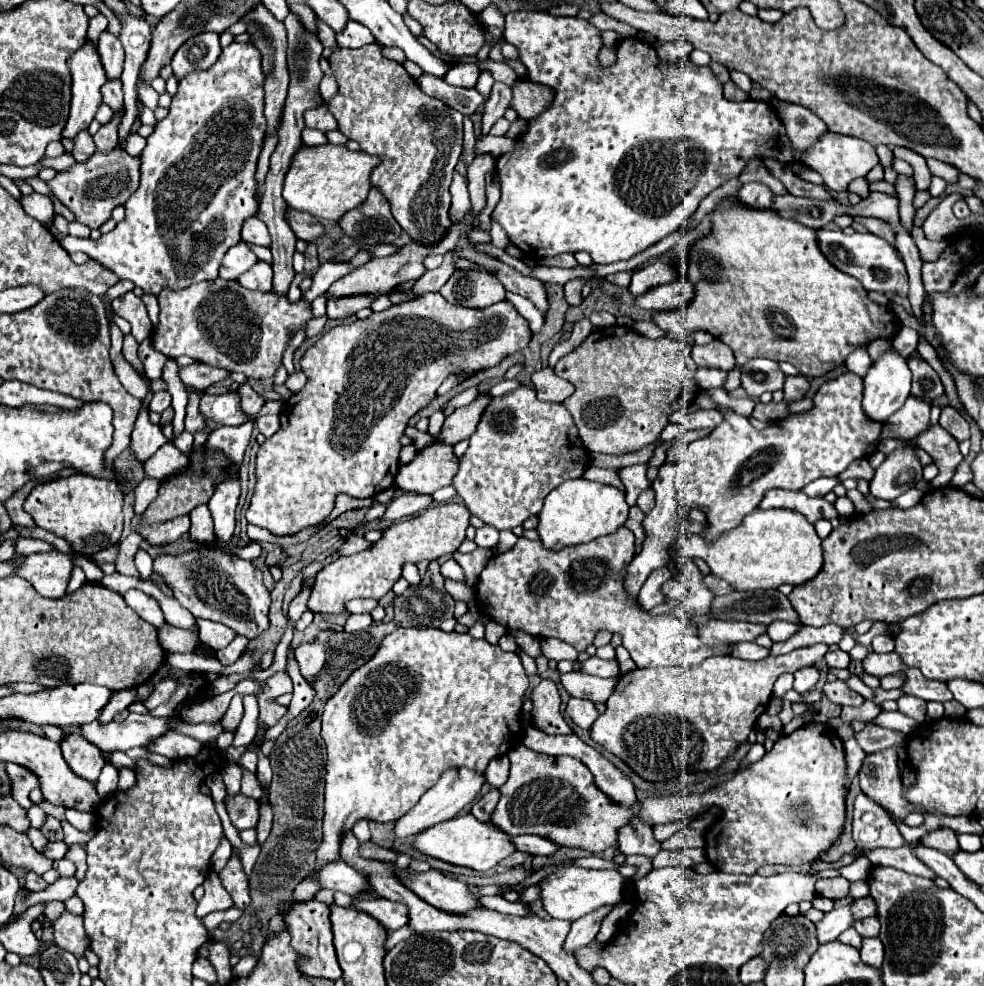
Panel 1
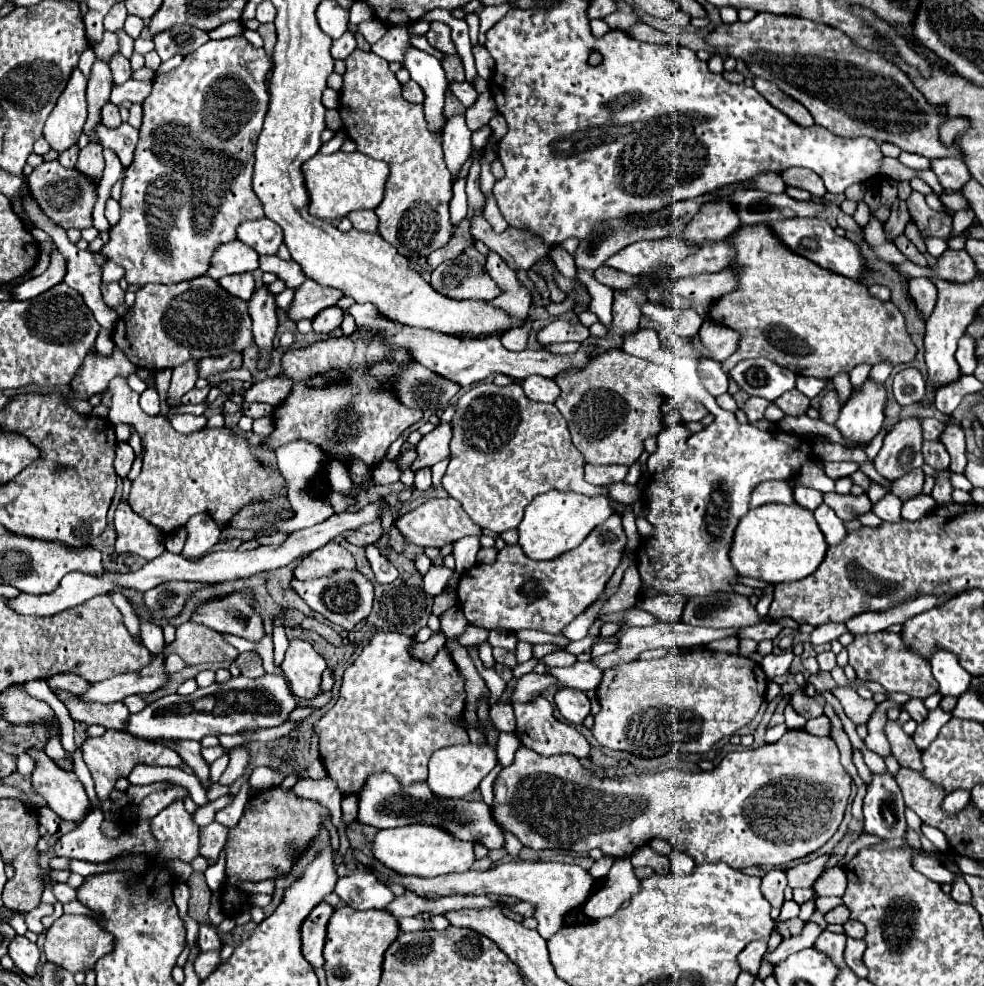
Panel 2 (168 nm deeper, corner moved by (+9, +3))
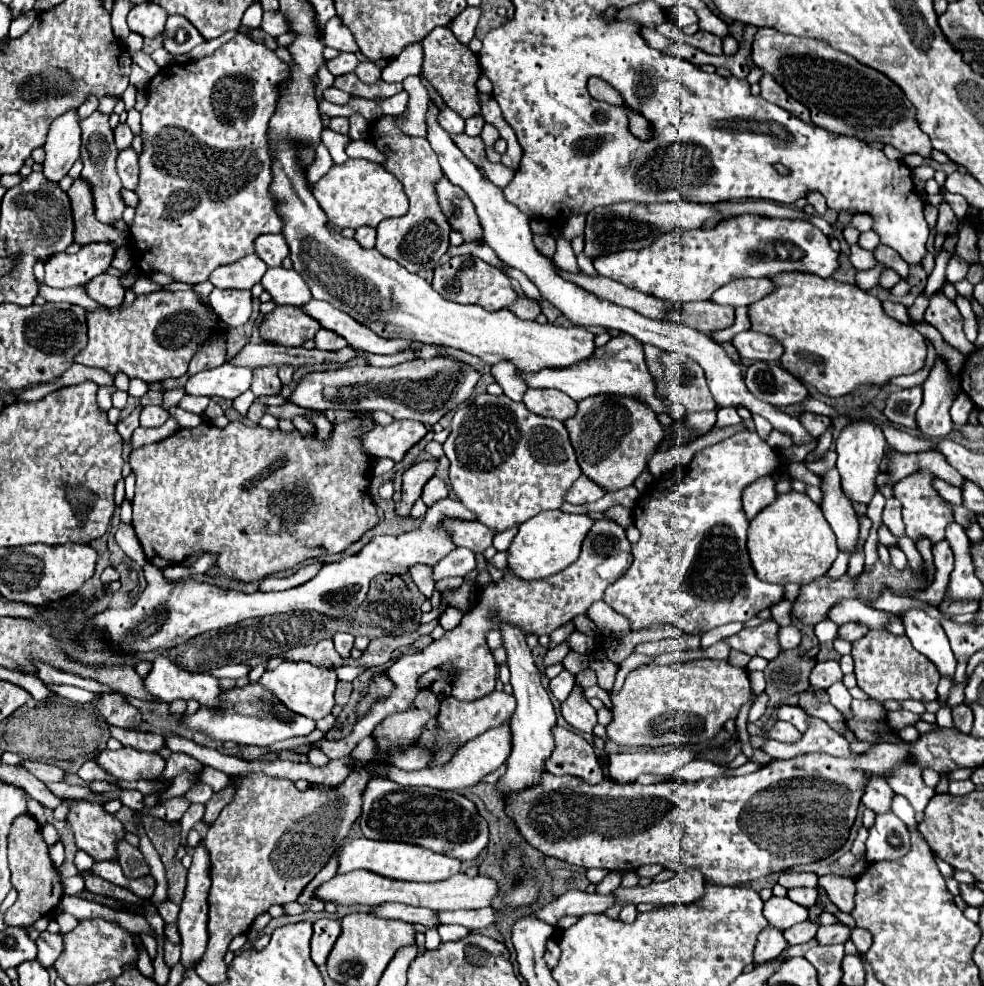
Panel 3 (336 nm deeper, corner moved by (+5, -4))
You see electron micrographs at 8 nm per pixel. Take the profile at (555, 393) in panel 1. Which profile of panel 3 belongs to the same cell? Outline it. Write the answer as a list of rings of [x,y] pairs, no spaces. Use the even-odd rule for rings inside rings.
[[[529,388],[523,396],[523,404],[529,412],[539,416],[549,416],[565,422],[577,414],[577,402],[567,394],[549,388]]]

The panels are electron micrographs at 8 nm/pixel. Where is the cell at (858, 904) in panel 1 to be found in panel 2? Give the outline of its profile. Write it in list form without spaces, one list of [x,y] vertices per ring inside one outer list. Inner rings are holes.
[[[837,905],[835,909],[831,909],[831,911],[825,915],[827,923],[841,923],[841,925],[847,923],[849,917],[851,917],[851,911],[849,911],[845,905]]]

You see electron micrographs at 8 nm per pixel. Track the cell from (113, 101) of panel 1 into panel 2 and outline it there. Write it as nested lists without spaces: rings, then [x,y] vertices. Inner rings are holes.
[[[111,101],[103,105],[101,109],[101,121],[107,125],[107,127],[119,127],[121,123],[121,117],[119,117],[119,107],[113,105]]]

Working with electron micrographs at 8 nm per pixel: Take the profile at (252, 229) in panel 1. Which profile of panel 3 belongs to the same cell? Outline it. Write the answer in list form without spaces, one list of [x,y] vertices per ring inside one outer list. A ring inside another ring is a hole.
[[[265,234],[255,240],[255,252],[267,266],[281,266],[283,258],[289,256],[289,246],[283,234]]]

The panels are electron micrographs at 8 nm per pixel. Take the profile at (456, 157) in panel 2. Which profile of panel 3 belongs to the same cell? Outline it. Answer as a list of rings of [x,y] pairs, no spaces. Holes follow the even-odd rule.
[[[441,106],[441,108],[439,108],[437,118],[439,118],[439,126],[441,126],[443,130],[447,130],[449,134],[463,134],[465,120],[463,120],[457,112],[453,112],[451,108]]]

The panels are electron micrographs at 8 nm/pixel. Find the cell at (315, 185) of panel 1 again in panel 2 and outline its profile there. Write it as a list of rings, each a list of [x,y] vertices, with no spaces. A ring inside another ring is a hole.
[[[337,151],[331,155],[317,153],[307,163],[303,163],[305,189],[309,195],[309,213],[319,219],[343,219],[349,211],[375,209],[383,199],[385,177],[389,167],[383,161],[375,161],[365,153]]]

